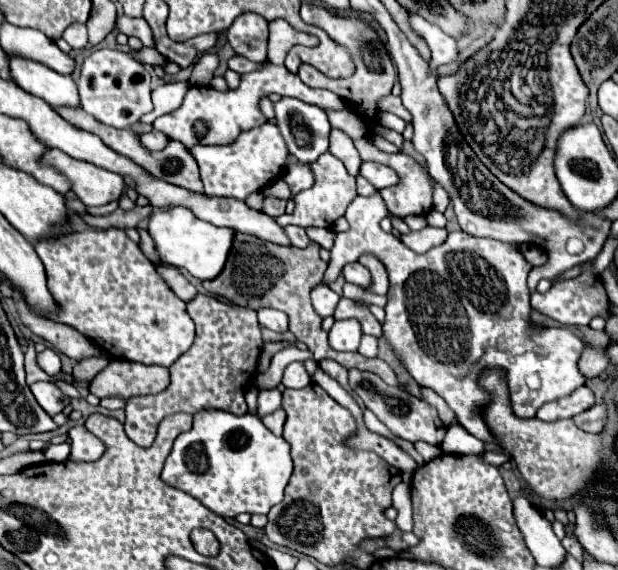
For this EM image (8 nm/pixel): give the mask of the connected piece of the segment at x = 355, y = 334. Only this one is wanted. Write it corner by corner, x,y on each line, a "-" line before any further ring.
337,320
333,324
333,328
329,330
329,344
335,350
343,350
343,352
355,352
359,348
359,340
361,340
363,332
361,332
361,324
357,320

